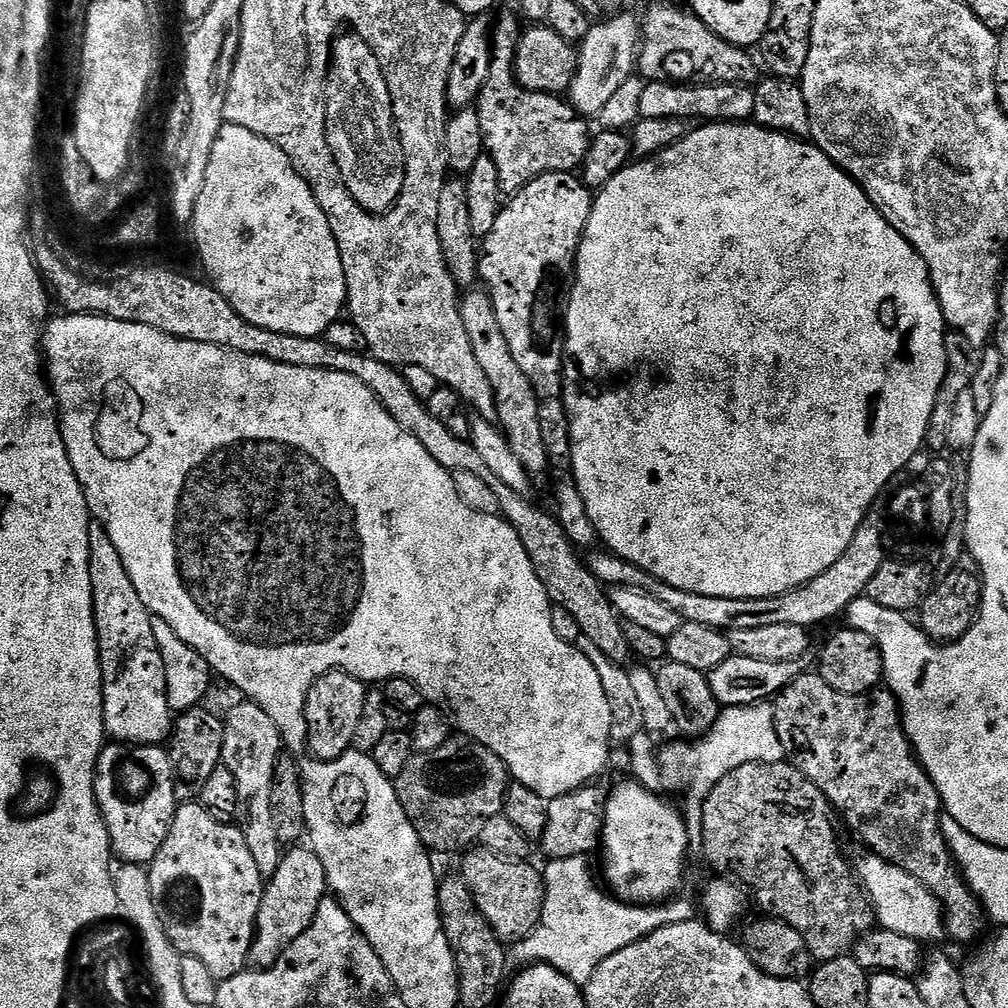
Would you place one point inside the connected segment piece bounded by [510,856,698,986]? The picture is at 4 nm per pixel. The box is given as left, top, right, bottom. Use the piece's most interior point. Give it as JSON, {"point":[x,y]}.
{"point":[580,926]}

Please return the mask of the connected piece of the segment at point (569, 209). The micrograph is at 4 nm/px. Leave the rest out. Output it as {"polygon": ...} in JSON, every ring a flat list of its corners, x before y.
{"polygon":[[547,172,542,174,536,180,530,181,522,191,516,193,501,207,500,212,496,216,494,226,488,231,488,235,483,237,482,251,479,253,479,279,482,281,483,287,487,293,492,297,494,310,497,312,498,322,501,323,502,330,505,332,504,337,512,351,512,356,525,374,528,377,528,381,532,384,532,388,535,390,535,394,541,401,547,402,552,398,559,399,563,395,564,390,564,372,563,372,563,333,556,332,553,334,553,342,548,340,542,342,541,336,546,338,550,332,544,328,542,330,535,328,532,325,532,319,538,316,538,308,536,312,536,295,540,292,540,287,544,284,544,275,547,274,551,268,560,268,563,264,571,265,576,258,576,251,580,248,580,239,584,237,584,228,588,224,588,219,592,213,592,201,594,199,593,193,588,193,588,188,579,180,579,175,571,172]]}

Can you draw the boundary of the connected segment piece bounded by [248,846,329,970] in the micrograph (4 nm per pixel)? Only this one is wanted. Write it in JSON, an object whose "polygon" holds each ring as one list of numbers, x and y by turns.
{"polygon":[[292,846,281,855,280,865,266,880,264,897,258,906,256,934,252,938,252,949,248,952,251,967,263,970,274,966,278,958,314,922,318,906,325,900,329,891,326,870,311,847]]}

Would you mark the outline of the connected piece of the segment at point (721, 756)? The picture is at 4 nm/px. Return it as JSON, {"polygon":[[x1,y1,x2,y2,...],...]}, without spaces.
{"polygon":[[768,702,747,704,745,708,724,708,704,736,684,742,688,744,666,745,660,752,660,764,656,761,656,744,652,741,655,739,647,731,640,732,630,745,635,779,651,789,661,780,666,787,689,792,696,802,702,802,730,770,747,764,771,764,781,755,772,709,773,705]]}

